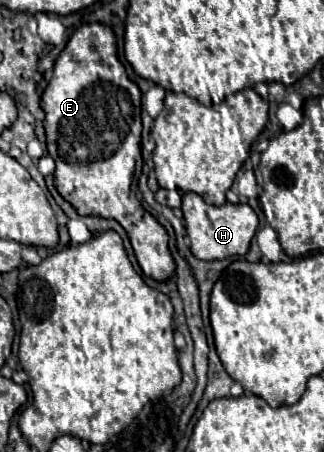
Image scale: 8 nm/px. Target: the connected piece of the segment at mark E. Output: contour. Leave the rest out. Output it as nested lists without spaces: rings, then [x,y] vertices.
[[[92,23],[82,25],[70,37],[66,49],[54,63],[52,79],[42,93],[42,109],[46,113],[44,129],[46,129],[46,145],[48,155],[56,163],[54,185],[58,193],[78,211],[78,215],[98,215],[104,219],[118,221],[132,243],[136,259],[144,271],[144,275],[156,281],[168,281],[176,273],[176,263],[168,249],[168,233],[166,229],[140,205],[136,199],[136,181],[138,167],[142,167],[140,155],[140,99],[142,93],[132,83],[124,71],[124,65],[116,55],[116,39],[108,25]]]

